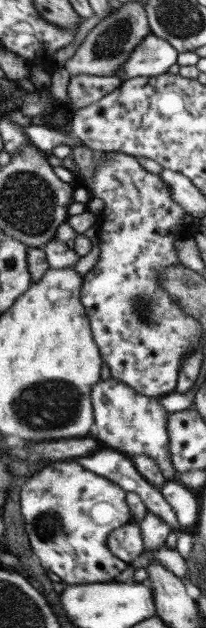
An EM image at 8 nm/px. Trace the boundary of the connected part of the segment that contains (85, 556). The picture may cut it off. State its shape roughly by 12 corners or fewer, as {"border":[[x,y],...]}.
{"border":[[75,460],[21,486],[29,550],[67,584],[129,564],[113,529],[133,520],[119,484]]}

